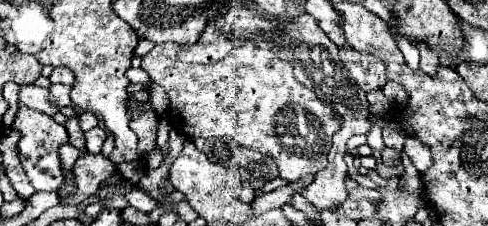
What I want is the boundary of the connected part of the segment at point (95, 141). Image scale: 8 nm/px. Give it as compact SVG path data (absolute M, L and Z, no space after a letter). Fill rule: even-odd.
M97 126L97 128L89 130L89 132L85 132L85 138L87 138L87 152L89 154L99 154L101 152L101 144L107 138L107 132Z

